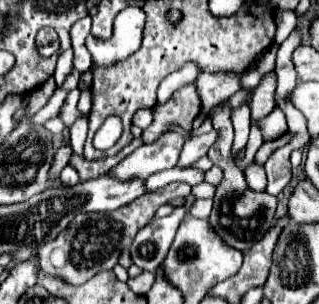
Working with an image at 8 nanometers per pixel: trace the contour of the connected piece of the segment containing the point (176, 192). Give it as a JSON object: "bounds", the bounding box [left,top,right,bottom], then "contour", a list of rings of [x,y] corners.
{"bounds":[38,182,190,284],"contour":[[[172,182],[156,192],[146,192],[138,200],[114,210],[114,212],[96,212],[86,214],[82,222],[70,222],[70,226],[58,234],[56,240],[44,244],[38,250],[38,264],[46,274],[62,276],[70,284],[84,284],[94,274],[102,270],[112,270],[118,264],[120,252],[128,248],[140,228],[148,224],[154,212],[166,204],[166,200],[174,200],[178,196],[188,196],[190,184],[186,182]]]}

